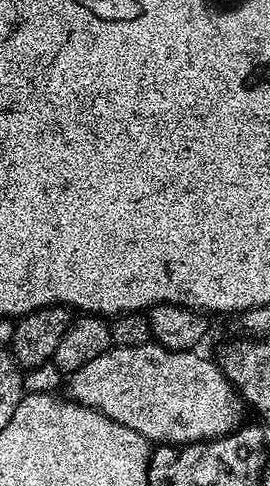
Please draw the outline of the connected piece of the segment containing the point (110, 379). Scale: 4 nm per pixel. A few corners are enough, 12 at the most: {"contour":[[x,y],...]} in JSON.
{"contour":[[154,341],[112,346],[68,400],[159,445],[240,422],[218,362]]}

